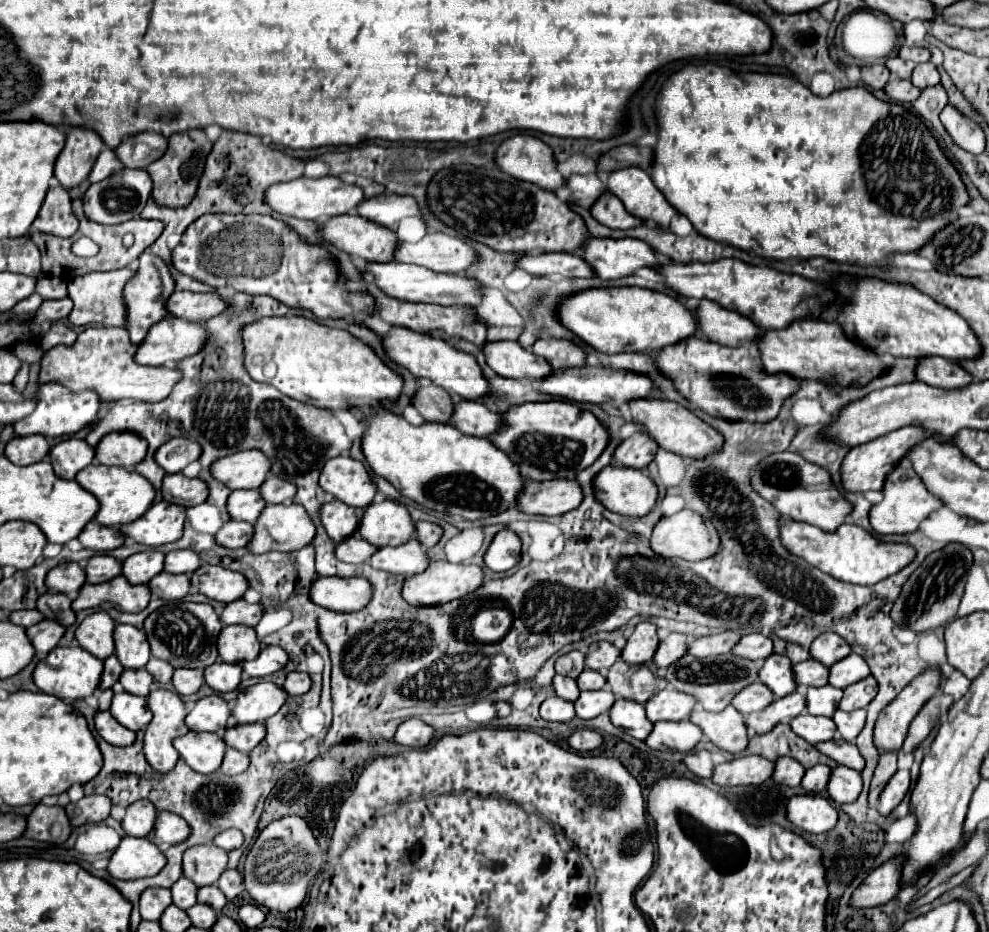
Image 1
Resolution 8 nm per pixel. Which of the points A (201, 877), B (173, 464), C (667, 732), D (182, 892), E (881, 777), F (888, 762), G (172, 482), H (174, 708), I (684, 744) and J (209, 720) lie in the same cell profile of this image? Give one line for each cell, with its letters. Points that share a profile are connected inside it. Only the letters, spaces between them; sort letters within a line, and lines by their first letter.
A
B
C I
D
E F
G
H
J

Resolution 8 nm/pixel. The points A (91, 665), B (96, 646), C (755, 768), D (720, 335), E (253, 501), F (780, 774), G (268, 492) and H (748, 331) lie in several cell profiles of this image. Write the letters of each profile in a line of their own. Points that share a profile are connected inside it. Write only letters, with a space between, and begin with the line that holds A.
A
B
C
D H
E
F
G

